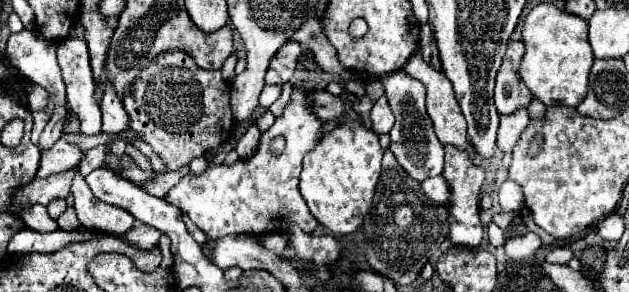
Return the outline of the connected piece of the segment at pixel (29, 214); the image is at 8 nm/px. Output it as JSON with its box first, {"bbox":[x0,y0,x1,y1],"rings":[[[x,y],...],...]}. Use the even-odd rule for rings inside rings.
{"bbox":[20,205,58,233],"rings":[[[32,205],[32,207],[20,207],[20,217],[22,221],[40,233],[48,233],[48,231],[56,231],[58,223],[50,219],[48,211],[44,205]]]}

